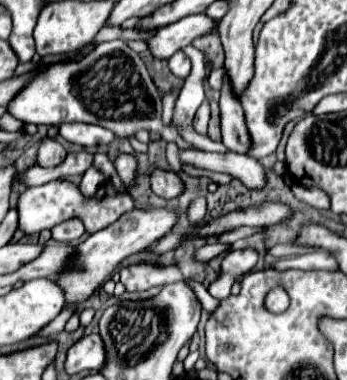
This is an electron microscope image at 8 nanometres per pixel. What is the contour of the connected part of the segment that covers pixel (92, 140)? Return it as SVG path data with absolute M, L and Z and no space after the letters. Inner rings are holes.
M63 123L59 125L59 135L69 143L81 147L97 147L107 145L115 139L115 135L107 129L99 129L99 125L79 125L79 123Z

